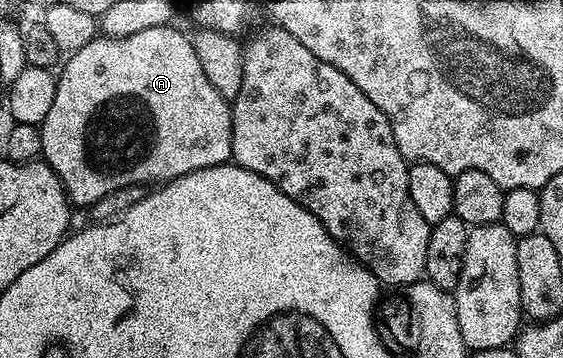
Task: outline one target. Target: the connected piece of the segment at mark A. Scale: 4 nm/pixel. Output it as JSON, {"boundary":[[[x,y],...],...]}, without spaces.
{"boundary":[[[171,25],[161,27],[149,27],[149,31],[137,31],[137,35],[125,35],[124,37],[104,37],[97,35],[85,47],[81,47],[77,52],[70,54],[66,58],[67,66],[57,77],[57,95],[53,95],[53,107],[49,107],[49,115],[45,115],[41,126],[41,154],[42,160],[47,162],[49,167],[61,179],[61,183],[67,192],[67,200],[75,207],[89,207],[97,203],[97,199],[102,199],[104,195],[109,195],[117,187],[126,185],[146,186],[147,181],[151,183],[166,183],[174,177],[180,177],[186,173],[192,173],[205,167],[214,165],[226,165],[232,160],[231,144],[233,135],[231,134],[231,105],[205,79],[205,71],[201,71],[201,62],[197,60],[197,51],[193,51],[190,36],[185,32],[178,33]]]}

